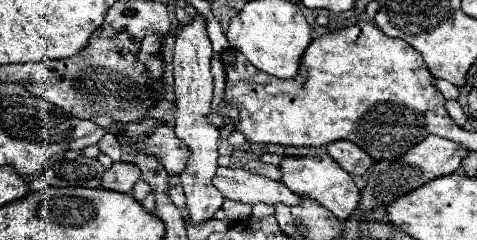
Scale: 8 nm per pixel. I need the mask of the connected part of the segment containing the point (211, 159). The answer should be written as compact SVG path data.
M195 16L195 20L187 26L179 26L175 34L175 48L173 48L173 78L175 78L175 134L177 138L189 148L189 164L185 166L185 172L179 174L185 196L187 196L187 208L191 212L191 222L199 224L209 220L223 204L223 194L213 186L213 176L217 170L217 140L219 130L207 120L213 100L213 76L211 76L211 40L205 30L203 16Z

